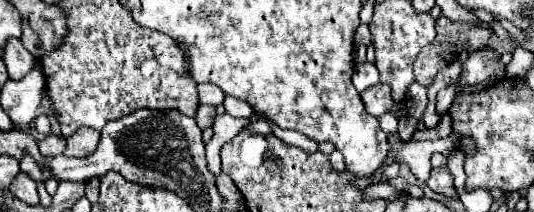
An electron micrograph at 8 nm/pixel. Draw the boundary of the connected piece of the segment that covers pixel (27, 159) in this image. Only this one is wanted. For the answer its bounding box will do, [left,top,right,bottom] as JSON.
[20,155,46,183]

